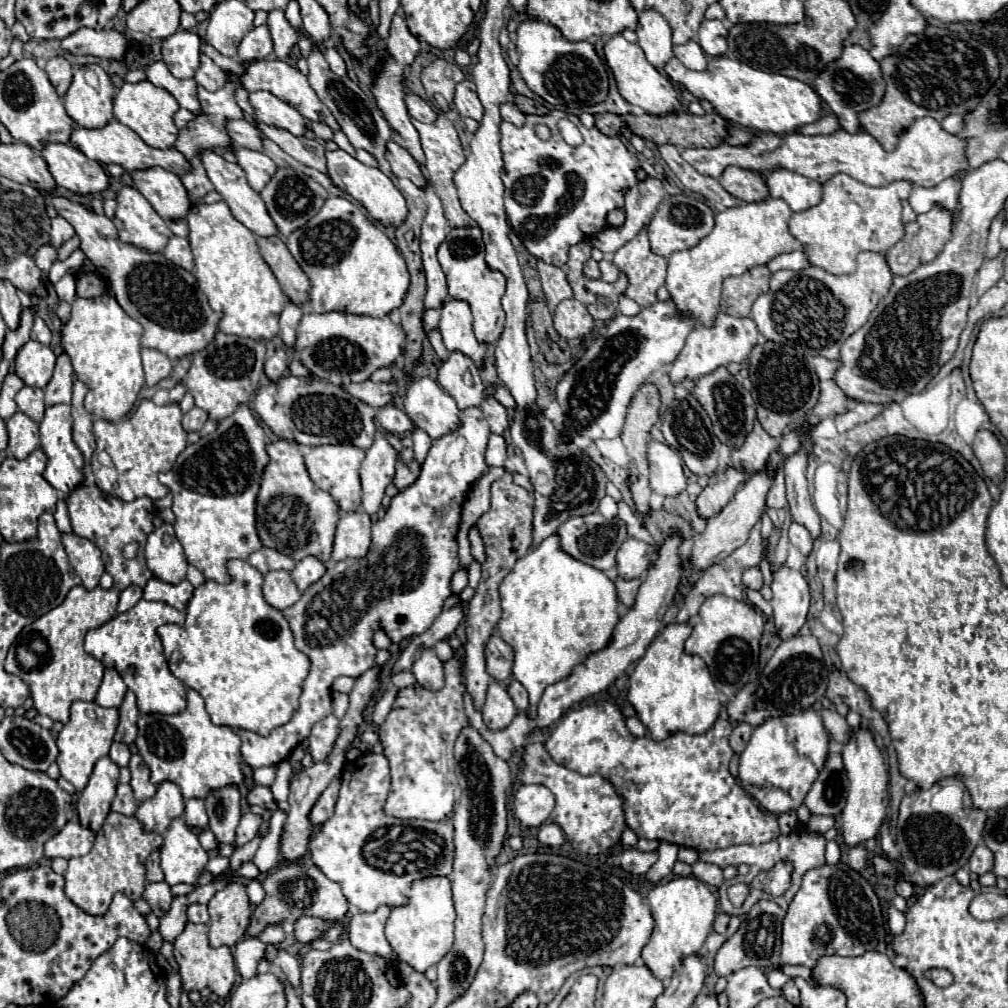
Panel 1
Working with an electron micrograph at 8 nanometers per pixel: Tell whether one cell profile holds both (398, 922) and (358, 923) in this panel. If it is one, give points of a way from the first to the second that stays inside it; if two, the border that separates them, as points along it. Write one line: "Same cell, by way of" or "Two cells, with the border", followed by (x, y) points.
Two cells, with the border (391, 908), (391, 914), (387, 919), (384, 932), (387, 936), (387, 941), (391, 944), (393, 951), (397, 954), (398, 960)

